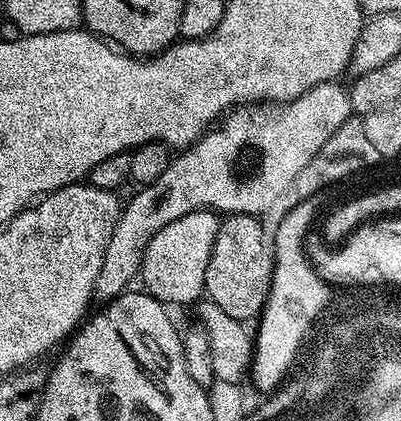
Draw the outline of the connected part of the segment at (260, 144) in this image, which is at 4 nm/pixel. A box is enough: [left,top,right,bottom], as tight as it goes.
[94,81,351,303]

